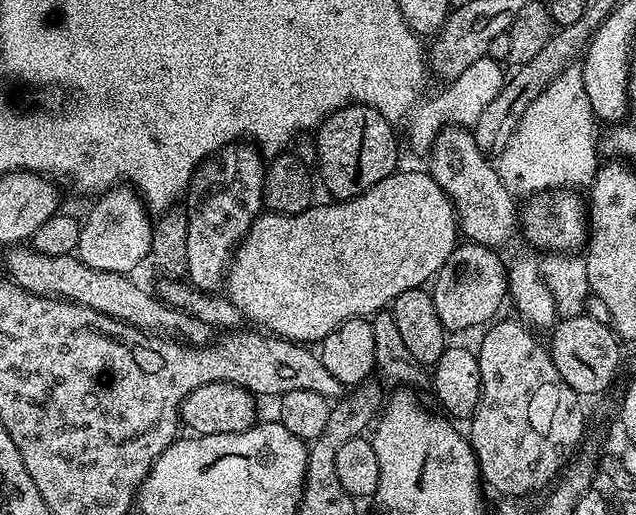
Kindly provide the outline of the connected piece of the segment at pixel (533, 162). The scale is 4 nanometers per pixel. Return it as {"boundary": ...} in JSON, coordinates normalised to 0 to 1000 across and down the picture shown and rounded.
{"boundary":[[[899,126],[879,142],[833,200],[819,227],[813,283],[832,307],[816,328],[816,363],[829,379],[907,367],[925,357],[942,322],[942,247],[918,173],[915,132]]]}

